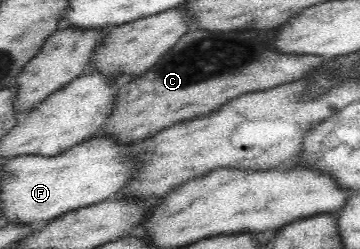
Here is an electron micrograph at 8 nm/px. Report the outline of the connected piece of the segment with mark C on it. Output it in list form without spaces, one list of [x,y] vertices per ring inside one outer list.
[[[193,28],[146,72],[137,75],[135,82],[118,89],[115,112],[100,133],[114,135],[120,144],[132,144],[179,122],[208,116],[241,94],[300,80],[325,61],[320,55],[278,51],[272,46],[278,36],[278,28],[224,32]]]

